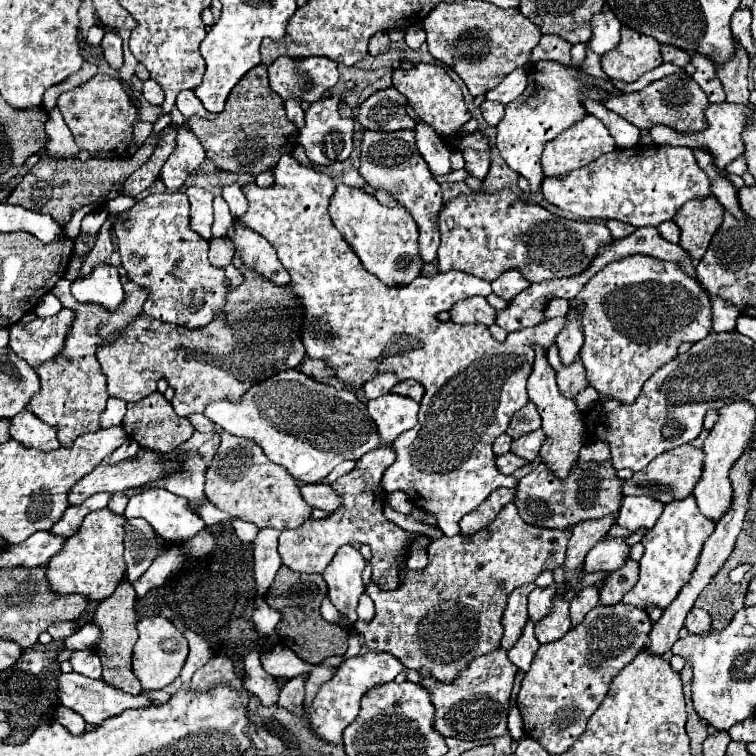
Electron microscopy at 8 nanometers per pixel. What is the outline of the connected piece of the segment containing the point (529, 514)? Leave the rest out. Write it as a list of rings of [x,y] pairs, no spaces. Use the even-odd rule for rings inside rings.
[[[611,459],[607,461],[575,461],[573,469],[565,479],[559,479],[545,463],[537,463],[531,473],[519,479],[515,505],[519,515],[529,525],[547,527],[547,529],[569,529],[581,521],[601,519],[607,515],[619,513],[619,503],[623,499],[625,479],[617,477]]]

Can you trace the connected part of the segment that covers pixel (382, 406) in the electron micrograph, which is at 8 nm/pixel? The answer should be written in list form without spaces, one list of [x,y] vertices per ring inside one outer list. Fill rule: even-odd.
[[[389,393],[367,403],[369,415],[377,425],[381,447],[391,445],[403,431],[417,425],[419,403],[405,395]]]

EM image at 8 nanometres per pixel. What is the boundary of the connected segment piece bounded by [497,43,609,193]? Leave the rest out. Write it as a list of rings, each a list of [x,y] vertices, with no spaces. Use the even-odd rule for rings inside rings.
[[[577,43],[571,49],[571,65],[561,65],[557,61],[535,63],[527,75],[527,89],[505,105],[505,115],[497,125],[497,149],[501,151],[505,163],[529,181],[529,193],[535,193],[545,179],[541,169],[541,153],[545,145],[587,115],[583,99],[587,97],[599,103],[609,99],[609,91],[583,81],[583,77],[587,77],[581,69],[585,57],[587,45]]]

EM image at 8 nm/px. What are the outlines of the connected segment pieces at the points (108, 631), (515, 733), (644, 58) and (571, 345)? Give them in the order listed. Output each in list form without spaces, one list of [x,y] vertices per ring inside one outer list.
[[[121,581],[115,589],[115,593],[107,599],[103,599],[95,611],[95,617],[93,617],[93,623],[101,627],[103,631],[103,637],[99,641],[99,645],[93,649],[101,663],[103,663],[103,679],[113,685],[113,687],[121,687],[123,691],[127,693],[133,693],[133,695],[139,695],[143,691],[139,679],[135,677],[133,673],[133,665],[131,665],[131,659],[133,659],[133,645],[137,643],[137,619],[135,619],[135,589],[131,587],[129,581]]]
[[[511,705],[509,709],[509,735],[513,741],[519,741],[525,733],[523,733],[523,721],[521,721],[521,715],[519,715],[519,709],[517,705]]]
[[[621,27],[621,41],[617,49],[609,51],[609,55],[601,57],[603,71],[617,81],[633,83],[643,73],[661,65],[659,41],[647,35],[633,31],[631,27]]]
[[[573,307],[567,313],[567,323],[563,327],[563,331],[557,335],[555,339],[557,347],[559,347],[559,359],[563,365],[571,365],[579,351],[581,351],[581,343],[583,343],[583,335],[581,335],[581,325],[577,323],[577,311],[573,311]]]

